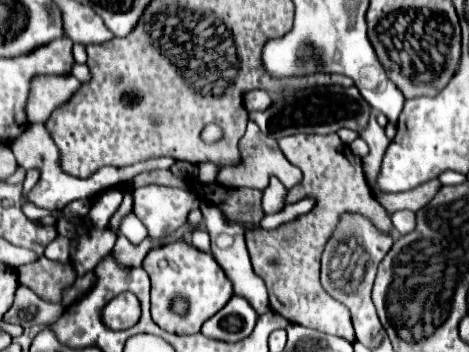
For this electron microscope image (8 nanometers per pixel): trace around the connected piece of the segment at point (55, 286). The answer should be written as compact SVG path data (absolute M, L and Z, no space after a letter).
M38 258L16 272L18 282L34 290L46 302L62 302L64 290L76 280L72 264L58 264L48 258Z

